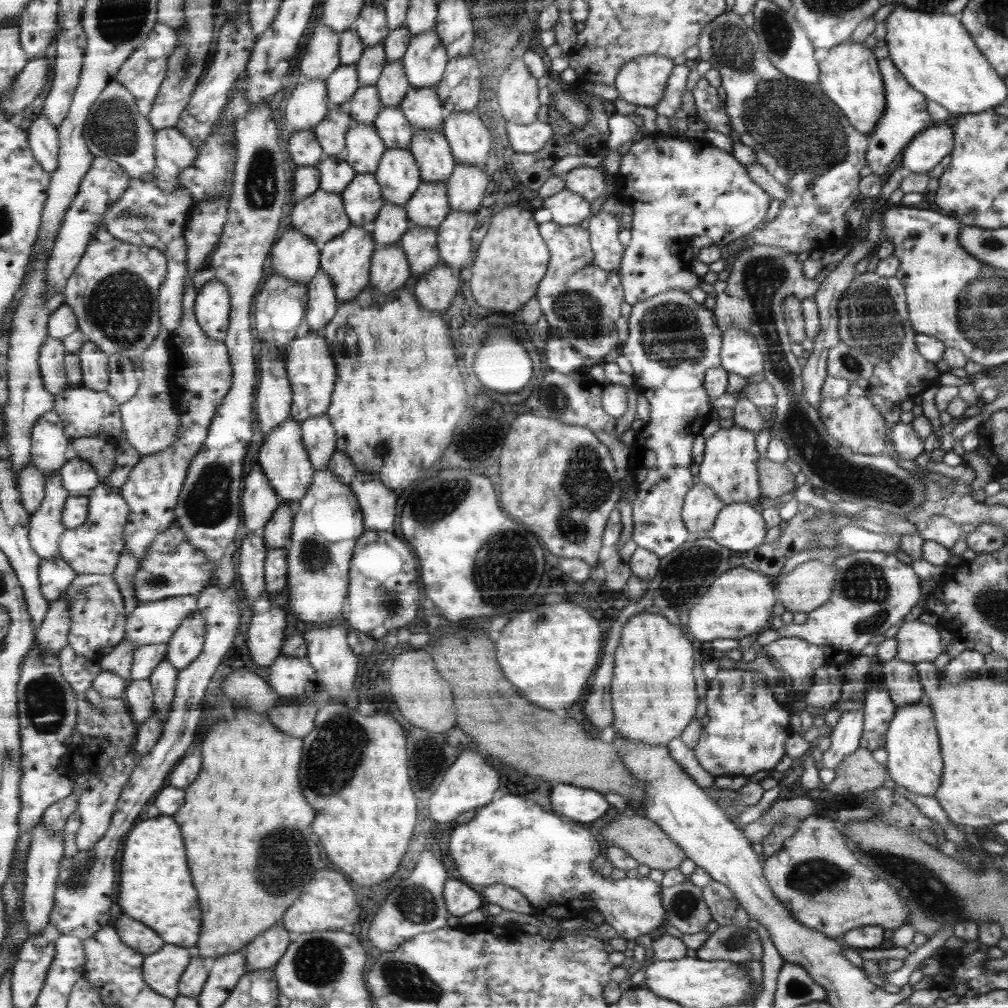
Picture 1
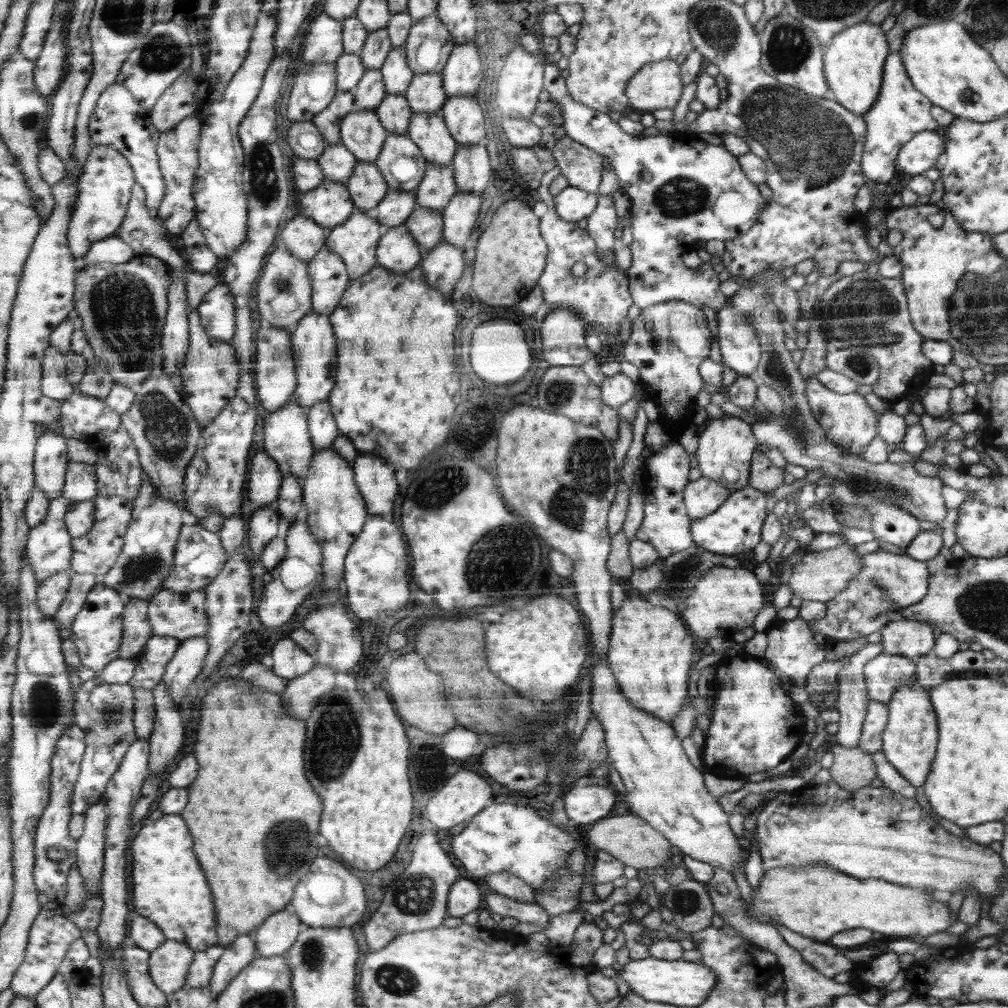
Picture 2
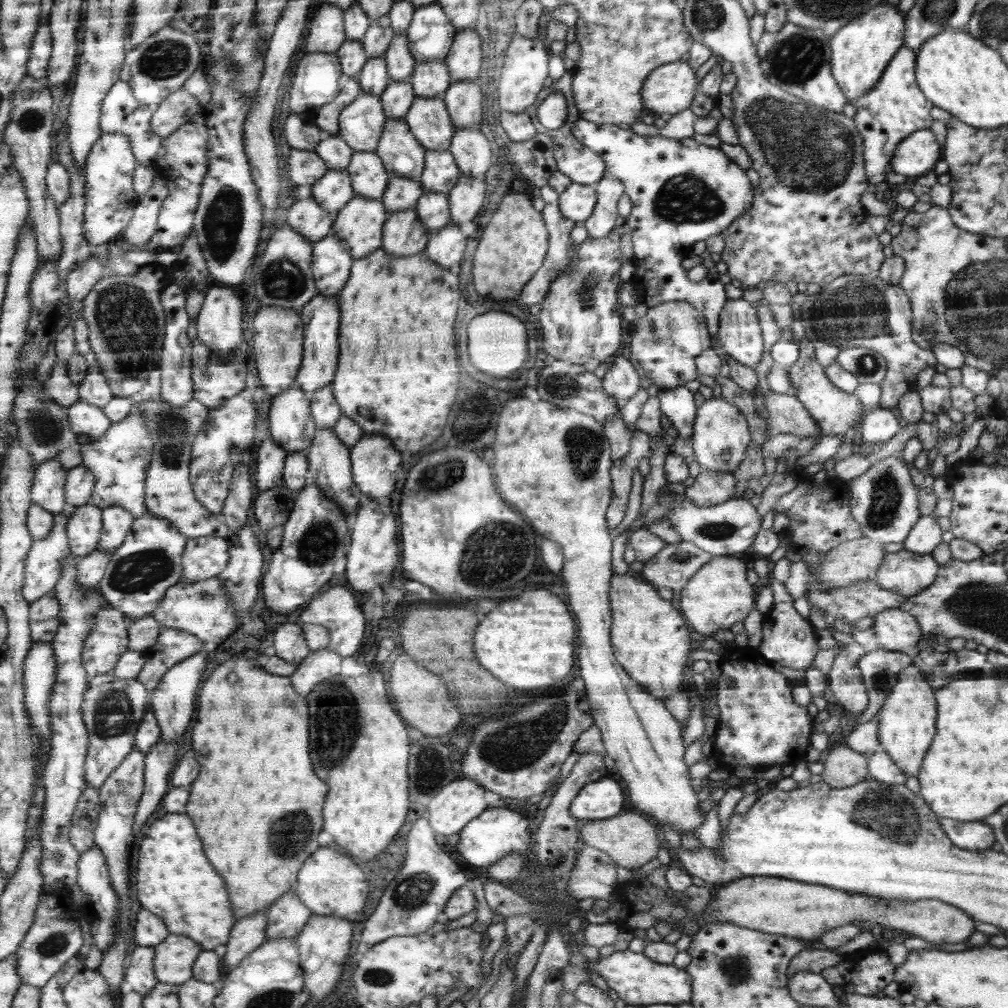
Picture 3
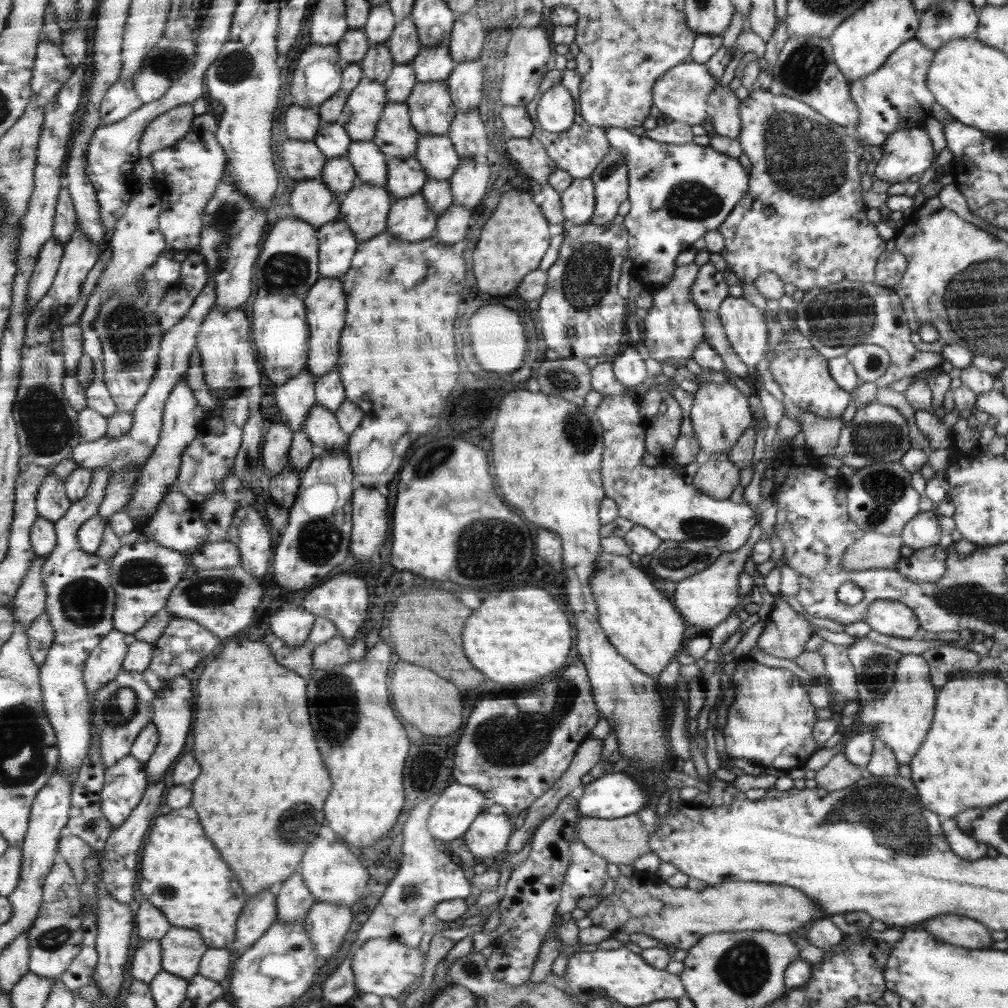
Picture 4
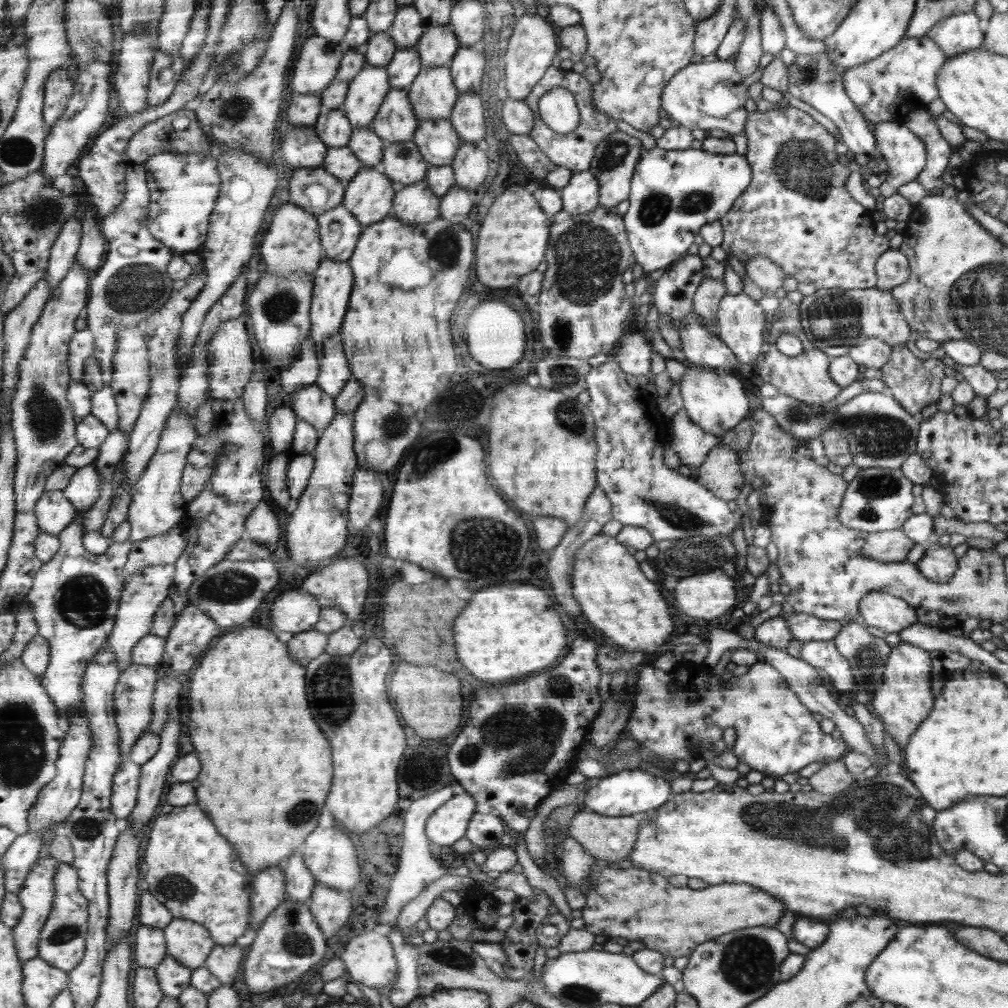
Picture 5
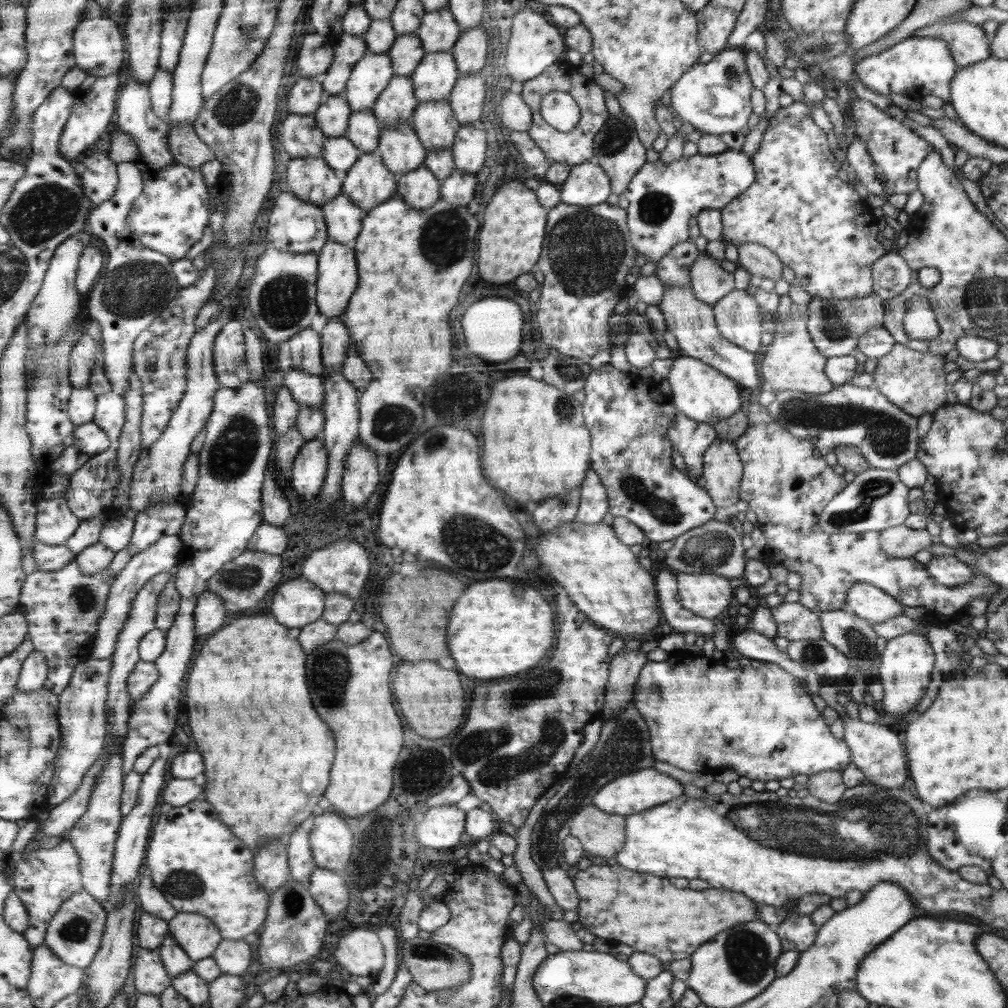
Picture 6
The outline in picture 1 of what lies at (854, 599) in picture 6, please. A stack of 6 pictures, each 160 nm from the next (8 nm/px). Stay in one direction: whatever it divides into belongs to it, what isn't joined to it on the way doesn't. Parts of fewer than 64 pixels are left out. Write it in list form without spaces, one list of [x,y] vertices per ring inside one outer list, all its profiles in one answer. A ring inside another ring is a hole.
[[[915,618],[905,619],[894,637],[897,644],[896,658],[912,664],[925,661],[932,664],[942,653],[942,639],[940,639],[940,636],[941,632],[938,632],[934,625],[922,624],[921,621]]]

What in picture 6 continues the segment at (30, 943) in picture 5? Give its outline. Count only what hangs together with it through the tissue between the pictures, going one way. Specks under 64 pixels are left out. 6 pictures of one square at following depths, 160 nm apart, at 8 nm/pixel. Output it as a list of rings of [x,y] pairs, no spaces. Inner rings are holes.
[[[73,828],[69,830],[69,832],[65,832],[65,834],[62,834],[63,836],[63,842],[59,844],[56,848],[48,848],[47,850],[40,850],[40,851],[35,851],[32,854],[27,854],[22,858],[21,860],[18,861],[19,865],[17,866],[16,872],[15,872],[15,883],[16,883],[16,888],[15,888],[15,893],[20,895],[20,898],[26,903],[26,906],[28,907],[29,913],[30,913],[30,918],[31,918],[31,925],[29,929],[26,929],[23,934],[28,938],[28,941],[32,943],[32,948],[34,950],[36,948],[40,948],[44,943],[47,942],[47,934],[49,929],[51,928],[51,922],[55,920],[55,916],[59,912],[60,909],[63,908],[64,904],[72,898],[78,892],[79,890],[85,889],[84,886],[84,881],[83,881],[83,858],[80,856],[79,850],[73,845],[73,840],[71,839],[71,832],[73,831]]]

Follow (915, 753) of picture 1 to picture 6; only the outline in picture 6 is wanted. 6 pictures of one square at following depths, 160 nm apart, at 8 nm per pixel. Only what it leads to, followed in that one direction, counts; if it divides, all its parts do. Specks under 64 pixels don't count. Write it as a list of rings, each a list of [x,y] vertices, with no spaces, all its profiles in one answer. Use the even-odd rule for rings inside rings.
[[[907,632],[888,640],[885,648],[875,677],[884,685],[884,699],[882,700],[884,710],[887,715],[897,720],[900,717],[910,720],[912,712],[917,708],[920,699],[924,697],[928,686],[931,685],[931,675],[935,664],[934,650],[926,636],[915,632]]]

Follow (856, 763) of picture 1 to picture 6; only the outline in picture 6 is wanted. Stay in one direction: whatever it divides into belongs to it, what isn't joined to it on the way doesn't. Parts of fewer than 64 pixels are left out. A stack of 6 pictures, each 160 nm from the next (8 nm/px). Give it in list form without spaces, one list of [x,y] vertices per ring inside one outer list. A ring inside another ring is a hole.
[[[825,770],[810,775],[806,788],[811,796],[824,800],[826,803],[839,802],[847,790],[844,786],[842,772],[837,770]]]

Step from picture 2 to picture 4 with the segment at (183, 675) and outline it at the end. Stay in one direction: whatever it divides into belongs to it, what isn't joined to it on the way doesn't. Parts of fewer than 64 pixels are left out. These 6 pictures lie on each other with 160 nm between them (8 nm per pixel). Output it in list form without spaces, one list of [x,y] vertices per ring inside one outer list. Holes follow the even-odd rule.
[[[174,678],[156,692],[155,699],[155,726],[159,730],[159,744],[155,746],[155,752],[151,754],[148,766],[149,783],[162,780],[166,772],[170,772],[172,765],[180,757],[182,748],[186,746],[188,730],[190,730],[190,718],[192,718],[192,680],[190,678]]]

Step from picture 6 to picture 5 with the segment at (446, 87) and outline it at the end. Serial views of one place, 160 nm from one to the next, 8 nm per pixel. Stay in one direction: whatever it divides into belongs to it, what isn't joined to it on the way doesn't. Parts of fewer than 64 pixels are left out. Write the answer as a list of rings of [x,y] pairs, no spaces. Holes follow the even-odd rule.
[[[448,65],[422,68],[408,93],[416,118],[424,121],[450,118],[460,95]]]

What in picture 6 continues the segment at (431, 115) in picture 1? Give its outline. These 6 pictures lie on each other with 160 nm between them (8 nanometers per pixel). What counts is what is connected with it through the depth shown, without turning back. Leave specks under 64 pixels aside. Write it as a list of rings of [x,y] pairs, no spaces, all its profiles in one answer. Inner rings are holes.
[[[435,10],[425,13],[417,35],[422,39],[423,49],[430,54],[451,50],[461,33],[462,28],[450,10]]]

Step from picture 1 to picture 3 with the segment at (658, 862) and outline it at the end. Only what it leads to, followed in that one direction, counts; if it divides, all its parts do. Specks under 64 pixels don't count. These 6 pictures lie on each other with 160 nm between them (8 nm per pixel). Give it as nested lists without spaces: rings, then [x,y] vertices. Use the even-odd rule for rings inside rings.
[[[634,812],[616,815],[614,818],[607,818],[602,821],[582,823],[579,838],[581,843],[606,852],[618,866],[628,869],[638,868],[650,862],[653,858],[656,858],[656,854],[660,850],[656,828],[646,820],[646,816],[642,818],[640,813]]]

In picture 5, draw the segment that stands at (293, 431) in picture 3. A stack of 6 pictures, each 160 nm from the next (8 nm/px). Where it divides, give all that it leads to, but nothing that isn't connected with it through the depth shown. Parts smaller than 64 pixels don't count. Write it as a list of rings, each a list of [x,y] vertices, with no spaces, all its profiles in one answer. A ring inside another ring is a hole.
[[[309,338],[301,345],[301,352],[297,360],[284,366],[281,371],[280,384],[284,392],[292,395],[305,386],[315,384],[319,378],[319,351],[315,342]]]

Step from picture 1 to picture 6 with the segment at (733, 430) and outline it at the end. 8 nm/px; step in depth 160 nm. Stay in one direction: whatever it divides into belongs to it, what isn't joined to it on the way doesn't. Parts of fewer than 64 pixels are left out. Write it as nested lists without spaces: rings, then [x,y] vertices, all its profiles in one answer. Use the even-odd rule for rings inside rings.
[[[674,353],[672,360],[674,363],[666,378],[671,386],[670,393],[673,395],[673,403],[679,413],[687,415],[696,422],[714,426],[717,422],[738,412],[740,396],[738,396],[738,386],[734,379],[700,359],[681,353]]]

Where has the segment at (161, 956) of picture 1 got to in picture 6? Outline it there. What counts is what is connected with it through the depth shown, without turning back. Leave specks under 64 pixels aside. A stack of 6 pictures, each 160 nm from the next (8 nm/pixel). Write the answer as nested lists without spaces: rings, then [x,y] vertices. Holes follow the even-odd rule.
[[[178,912],[169,923],[172,938],[193,962],[211,956],[224,940],[212,919],[197,912]]]

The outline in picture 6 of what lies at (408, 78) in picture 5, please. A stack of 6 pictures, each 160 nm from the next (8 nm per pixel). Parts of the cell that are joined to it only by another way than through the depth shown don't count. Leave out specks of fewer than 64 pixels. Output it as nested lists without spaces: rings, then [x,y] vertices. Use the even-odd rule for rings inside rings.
[[[412,32],[400,34],[388,52],[394,64],[394,73],[400,76],[411,76],[425,57],[425,53],[422,39]]]

